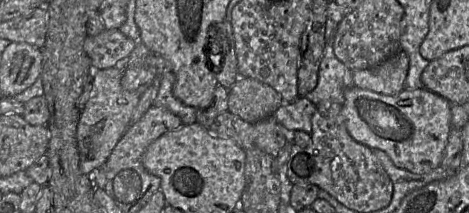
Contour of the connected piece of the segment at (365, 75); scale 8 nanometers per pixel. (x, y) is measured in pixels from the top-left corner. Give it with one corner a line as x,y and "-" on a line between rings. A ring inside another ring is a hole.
399,50
376,67
352,71
352,83
382,95
397,95
405,89
409,56

